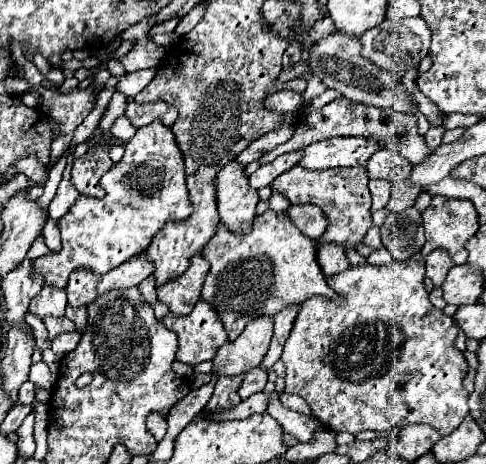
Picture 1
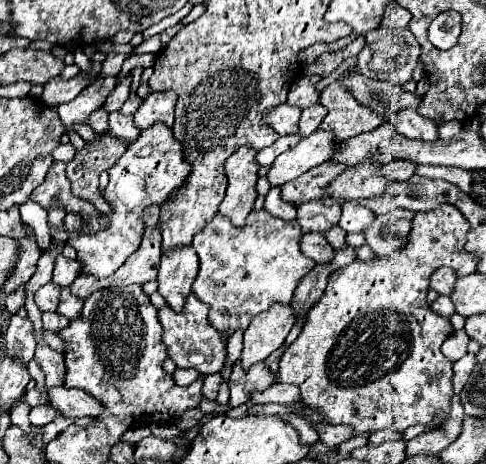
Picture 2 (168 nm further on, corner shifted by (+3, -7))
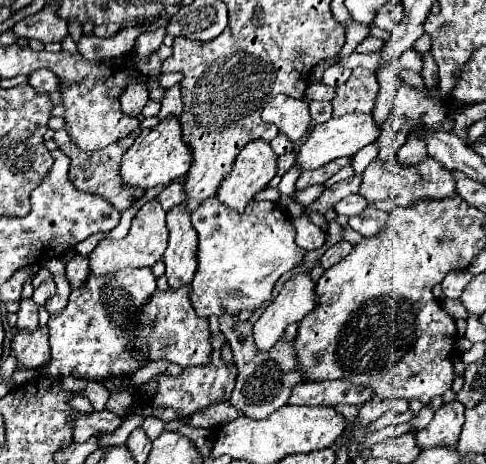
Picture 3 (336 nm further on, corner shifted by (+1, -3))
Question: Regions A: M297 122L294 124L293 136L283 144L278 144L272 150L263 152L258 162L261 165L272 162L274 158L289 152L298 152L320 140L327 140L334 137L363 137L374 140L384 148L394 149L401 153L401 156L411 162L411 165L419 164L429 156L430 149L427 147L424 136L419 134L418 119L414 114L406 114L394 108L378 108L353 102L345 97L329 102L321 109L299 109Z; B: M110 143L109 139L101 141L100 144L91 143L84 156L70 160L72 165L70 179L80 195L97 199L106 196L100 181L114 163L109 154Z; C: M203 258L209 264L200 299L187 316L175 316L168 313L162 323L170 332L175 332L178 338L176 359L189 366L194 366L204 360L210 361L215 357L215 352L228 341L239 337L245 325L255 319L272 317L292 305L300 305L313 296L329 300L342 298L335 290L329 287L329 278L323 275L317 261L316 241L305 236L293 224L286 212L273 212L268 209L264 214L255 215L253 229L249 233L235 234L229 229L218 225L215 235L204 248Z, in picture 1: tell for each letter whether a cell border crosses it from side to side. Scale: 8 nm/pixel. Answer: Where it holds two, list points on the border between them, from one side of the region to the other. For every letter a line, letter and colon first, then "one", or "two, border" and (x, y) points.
A: one
B: one
C: two, border (200, 299), (207, 302), (216, 312), (228, 340)

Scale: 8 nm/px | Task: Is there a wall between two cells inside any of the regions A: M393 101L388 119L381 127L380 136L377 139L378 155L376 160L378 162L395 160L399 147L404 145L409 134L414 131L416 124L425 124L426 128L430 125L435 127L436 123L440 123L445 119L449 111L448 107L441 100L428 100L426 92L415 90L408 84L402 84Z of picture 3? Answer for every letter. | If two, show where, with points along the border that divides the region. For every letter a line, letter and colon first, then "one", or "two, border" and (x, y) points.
A: one

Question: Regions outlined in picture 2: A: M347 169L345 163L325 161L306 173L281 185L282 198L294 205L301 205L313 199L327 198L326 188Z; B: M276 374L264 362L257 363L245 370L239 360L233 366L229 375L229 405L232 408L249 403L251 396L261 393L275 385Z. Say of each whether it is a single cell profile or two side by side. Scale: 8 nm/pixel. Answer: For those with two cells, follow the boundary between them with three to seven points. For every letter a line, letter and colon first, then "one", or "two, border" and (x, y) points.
A: one
B: one

